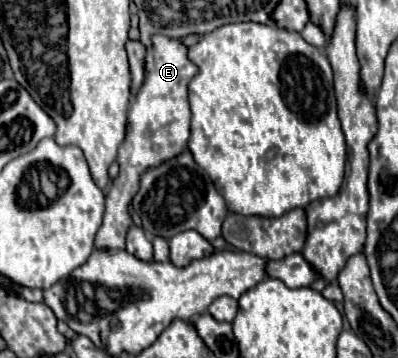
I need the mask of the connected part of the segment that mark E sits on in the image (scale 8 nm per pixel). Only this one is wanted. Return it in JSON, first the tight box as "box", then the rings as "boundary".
{"box":[95,36,197,250],"boundary":[[[153,36],[153,48],[147,50],[147,76],[139,92],[131,102],[131,112],[127,114],[129,132],[119,148],[119,178],[111,184],[105,202],[105,214],[101,230],[95,238],[97,250],[125,250],[125,234],[131,224],[127,206],[137,190],[139,176],[145,168],[157,166],[173,156],[177,156],[187,146],[189,138],[189,104],[187,104],[187,84],[197,74],[197,66],[189,62],[187,48],[181,40],[165,40],[165,36]]]}

